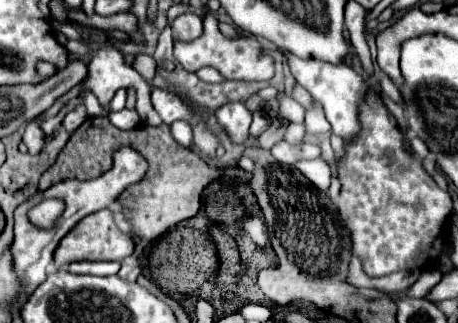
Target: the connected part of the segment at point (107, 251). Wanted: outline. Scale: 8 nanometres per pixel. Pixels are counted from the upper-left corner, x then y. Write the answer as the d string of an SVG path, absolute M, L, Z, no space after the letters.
M102 209L82 219L82 223L78 223L78 227L74 227L74 231L70 231L66 239L62 239L54 255L54 263L56 267L60 267L72 261L122 261L124 257L132 255L132 251L134 251L132 237L118 229L118 225L114 223L114 213L110 209Z

